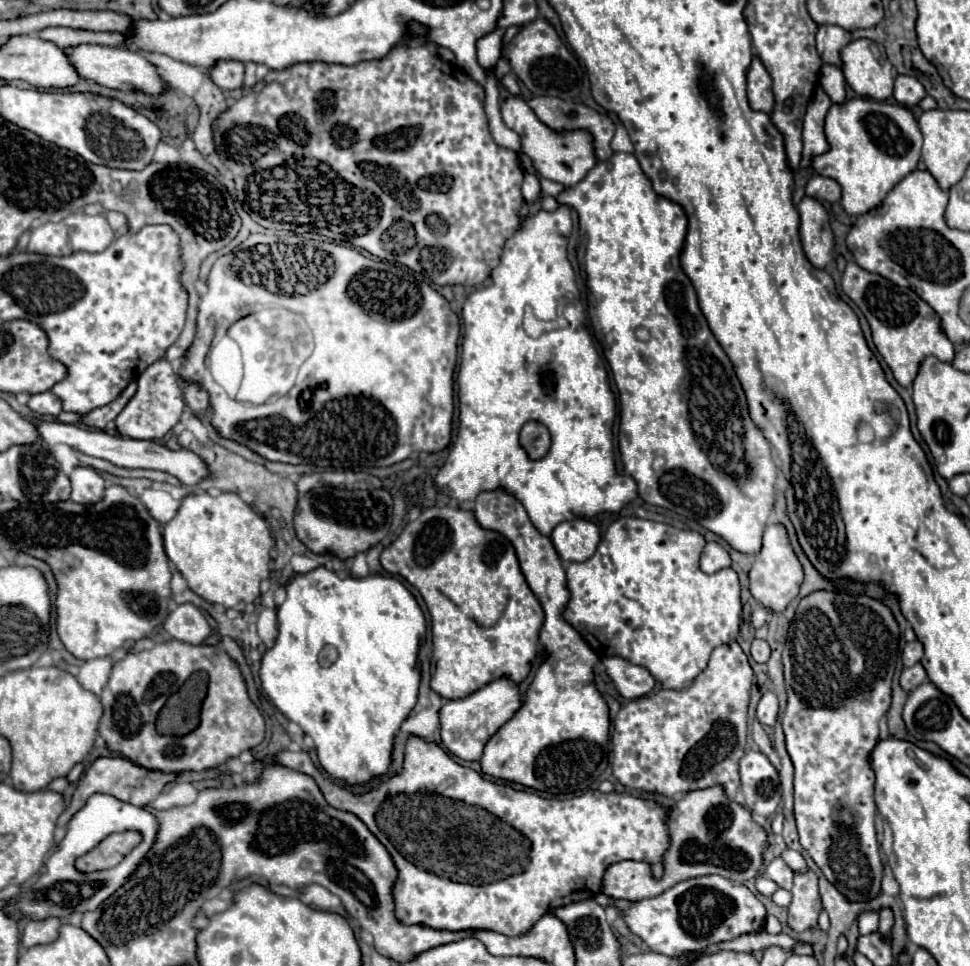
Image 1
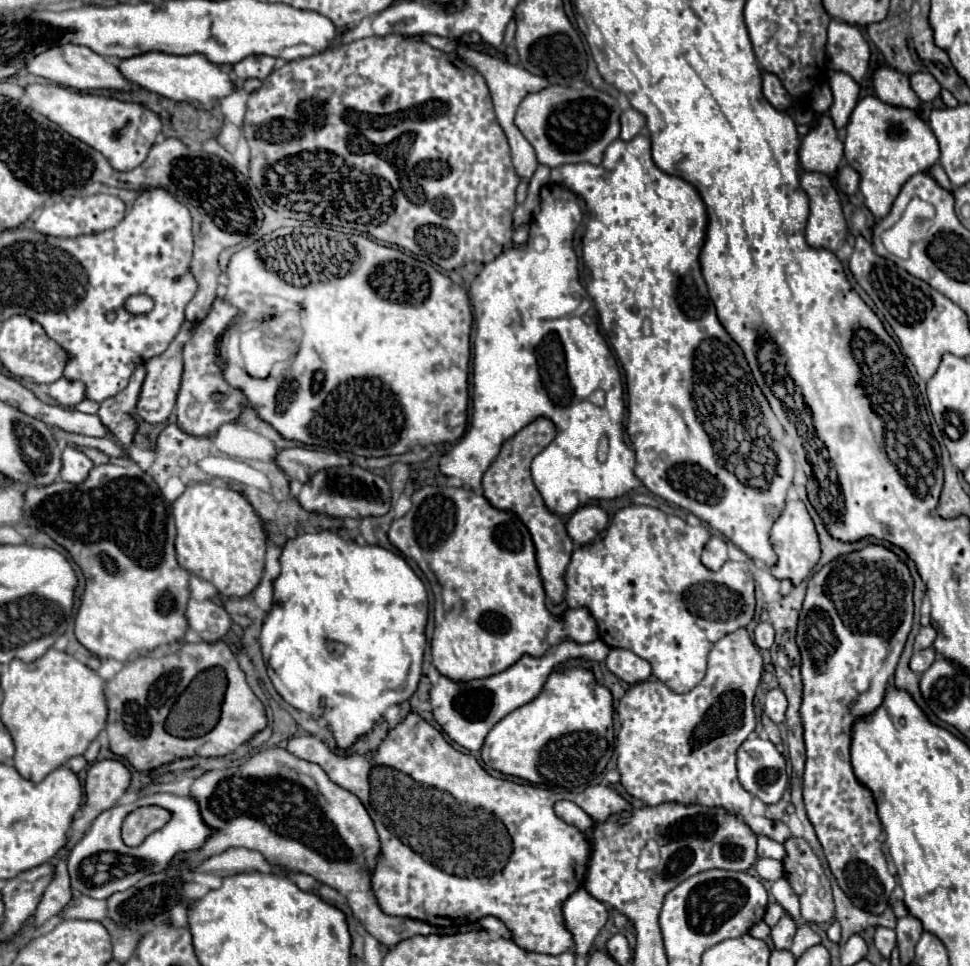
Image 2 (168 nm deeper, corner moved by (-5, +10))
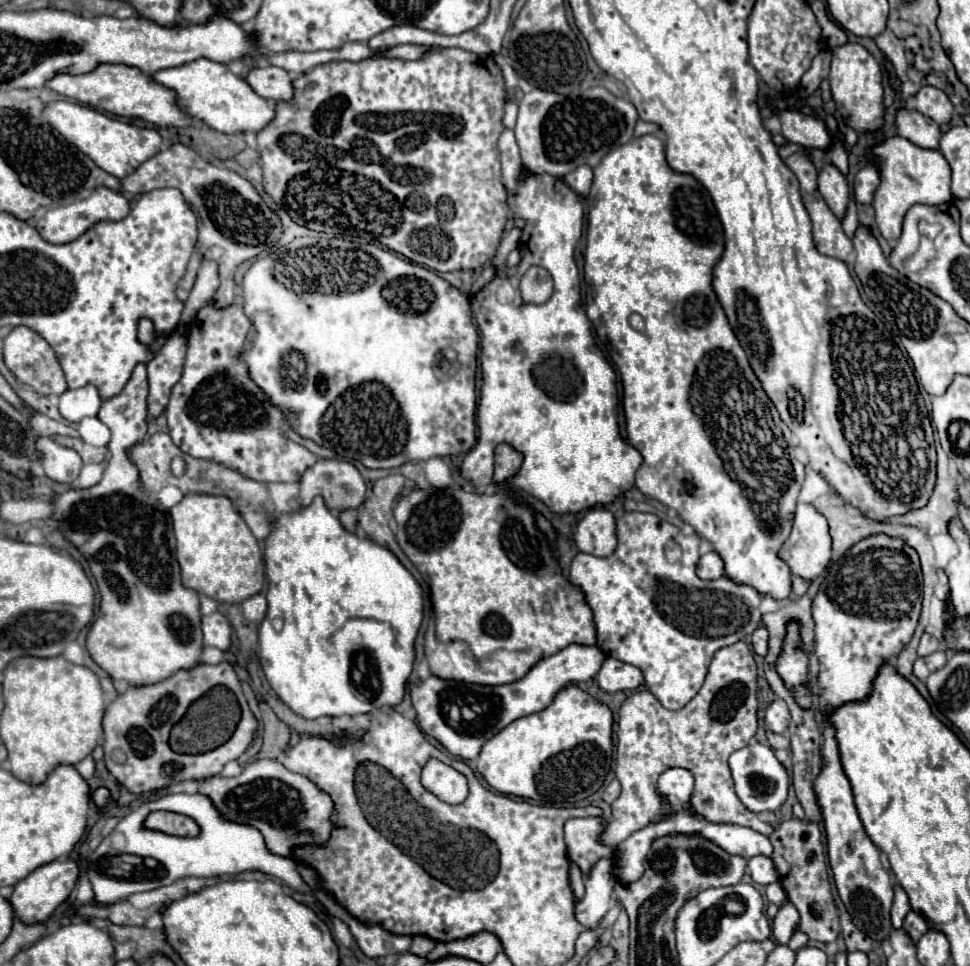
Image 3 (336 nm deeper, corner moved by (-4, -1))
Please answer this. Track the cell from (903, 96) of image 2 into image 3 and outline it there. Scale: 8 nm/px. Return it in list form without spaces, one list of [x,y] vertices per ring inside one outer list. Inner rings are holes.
[[[900,109],[896,115],[896,127],[904,139],[912,141],[922,149],[938,149],[940,145],[940,137],[942,137],[940,125],[918,111]]]

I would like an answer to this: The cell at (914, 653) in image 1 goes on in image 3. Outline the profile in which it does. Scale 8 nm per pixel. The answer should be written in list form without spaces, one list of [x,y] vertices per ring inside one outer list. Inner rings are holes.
[[[924,633],[922,635],[922,639],[920,639],[920,647],[918,647],[918,655],[920,657],[924,657],[924,655],[930,655],[930,653],[934,653],[934,651],[938,651],[942,647],[942,643],[936,639],[936,637],[932,637],[932,635],[928,635],[928,633]]]

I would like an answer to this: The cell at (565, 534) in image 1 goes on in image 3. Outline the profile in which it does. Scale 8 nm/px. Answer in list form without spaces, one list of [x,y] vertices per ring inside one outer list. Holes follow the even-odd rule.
[[[604,507],[590,509],[576,527],[574,541],[582,553],[608,557],[616,549],[616,519]]]

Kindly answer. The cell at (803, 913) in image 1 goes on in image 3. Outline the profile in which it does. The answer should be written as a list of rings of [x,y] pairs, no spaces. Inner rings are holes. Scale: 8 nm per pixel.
[[[792,817],[788,821],[782,821],[768,839],[774,847],[770,859],[774,861],[774,865],[778,869],[780,885],[784,887],[788,899],[796,905],[796,909],[800,913],[798,929],[804,931],[814,941],[822,941],[822,943],[836,941],[836,937],[840,933],[838,909],[836,909],[836,903],[832,897],[832,887],[828,881],[822,833],[820,833],[818,823]]]

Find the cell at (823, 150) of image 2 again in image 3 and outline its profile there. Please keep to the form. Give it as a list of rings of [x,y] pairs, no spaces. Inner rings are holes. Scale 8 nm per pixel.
[[[824,163],[820,175],[818,175],[818,189],[824,197],[824,201],[828,203],[828,207],[832,209],[832,213],[842,219],[846,215],[846,207],[848,207],[848,199],[850,199],[850,187],[848,181],[844,179],[844,175],[832,165],[832,163]]]

